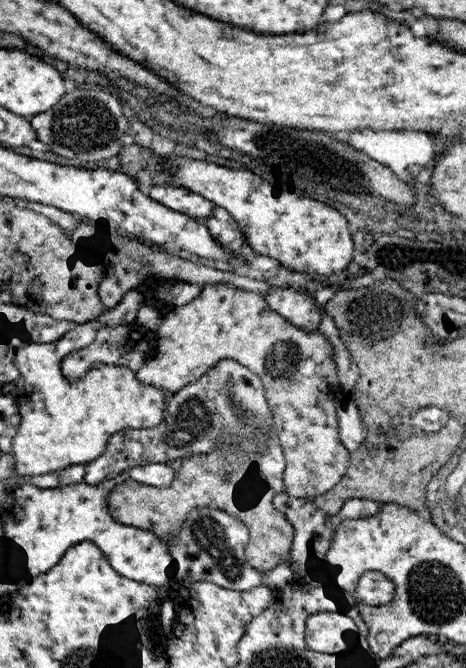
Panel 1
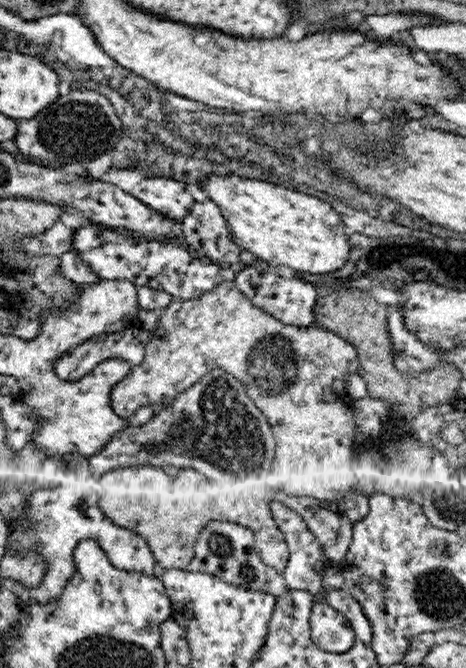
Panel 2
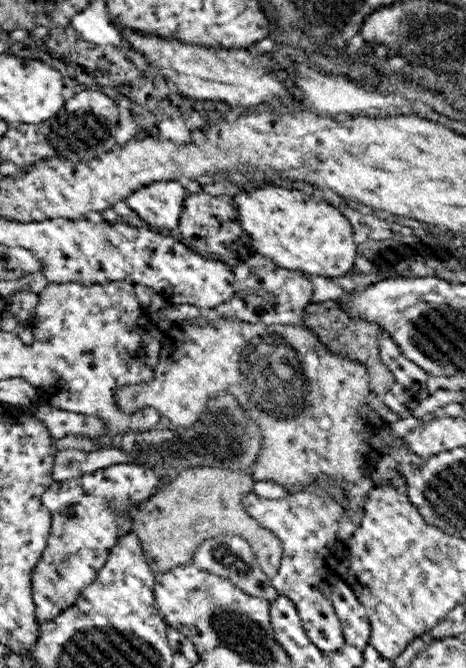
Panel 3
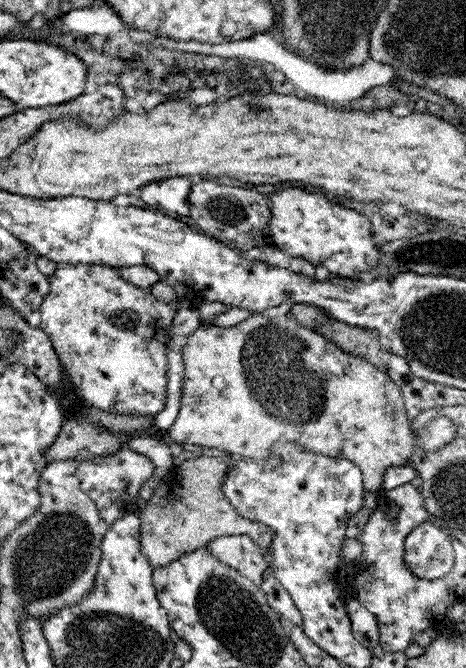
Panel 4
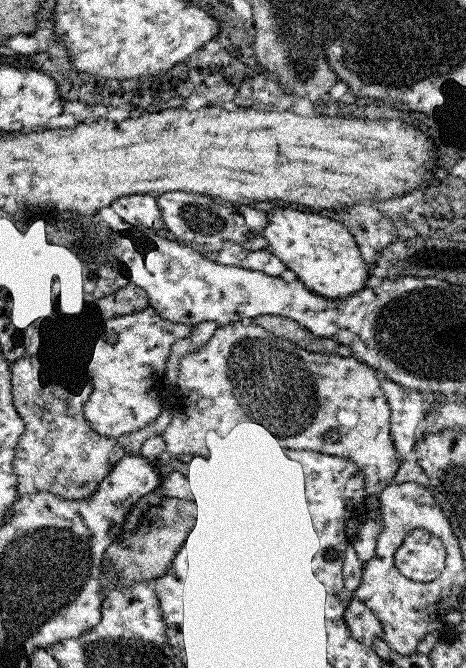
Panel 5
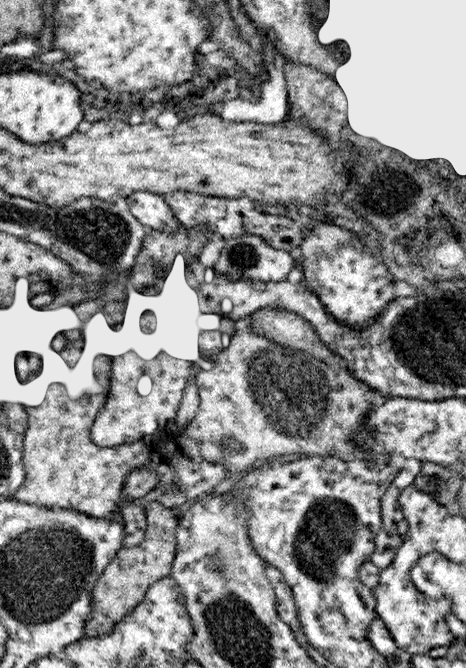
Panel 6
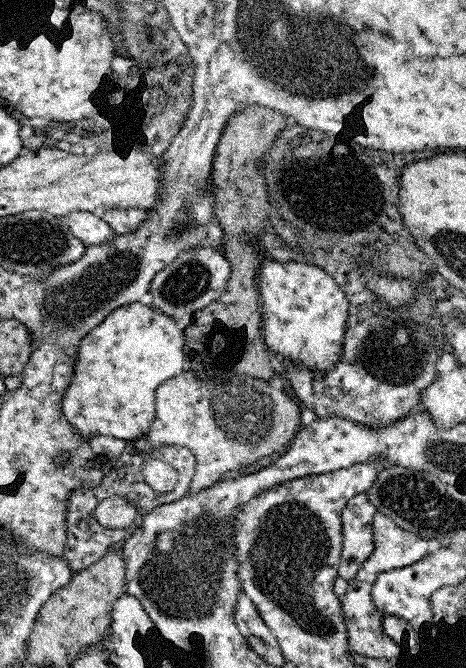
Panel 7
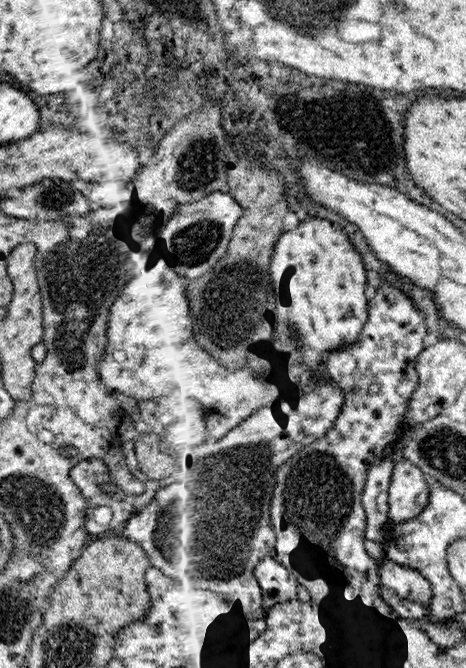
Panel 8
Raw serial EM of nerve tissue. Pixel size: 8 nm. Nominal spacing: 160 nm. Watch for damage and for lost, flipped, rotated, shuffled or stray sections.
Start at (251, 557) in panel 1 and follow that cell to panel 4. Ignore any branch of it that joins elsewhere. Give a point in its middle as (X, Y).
(188, 509)

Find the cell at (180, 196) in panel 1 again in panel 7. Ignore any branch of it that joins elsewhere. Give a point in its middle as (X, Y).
(91, 229)

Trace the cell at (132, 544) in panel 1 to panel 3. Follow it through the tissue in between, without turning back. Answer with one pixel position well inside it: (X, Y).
(89, 514)

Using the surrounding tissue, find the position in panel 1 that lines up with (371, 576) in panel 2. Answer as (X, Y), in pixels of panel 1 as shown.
(365, 576)

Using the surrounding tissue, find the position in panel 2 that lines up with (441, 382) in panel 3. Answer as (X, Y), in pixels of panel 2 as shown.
(435, 382)

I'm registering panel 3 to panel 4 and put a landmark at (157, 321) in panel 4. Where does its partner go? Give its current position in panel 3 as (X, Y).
(145, 335)

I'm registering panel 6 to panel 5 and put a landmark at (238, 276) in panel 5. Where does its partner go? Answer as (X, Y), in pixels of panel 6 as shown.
(259, 279)

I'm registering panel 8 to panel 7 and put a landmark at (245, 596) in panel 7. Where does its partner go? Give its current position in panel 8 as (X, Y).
(269, 547)

